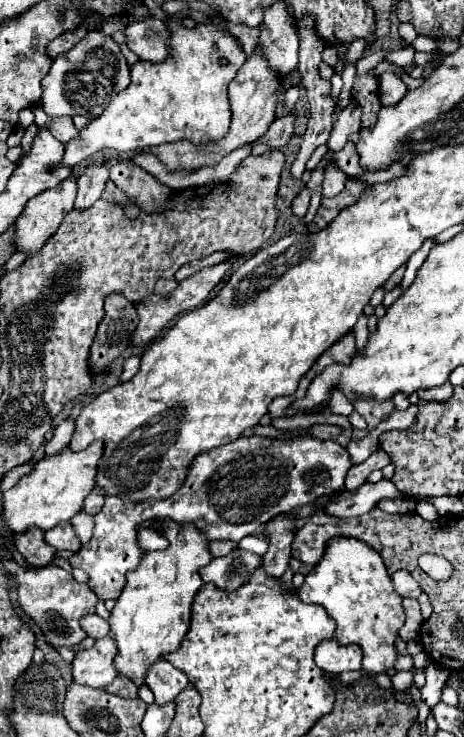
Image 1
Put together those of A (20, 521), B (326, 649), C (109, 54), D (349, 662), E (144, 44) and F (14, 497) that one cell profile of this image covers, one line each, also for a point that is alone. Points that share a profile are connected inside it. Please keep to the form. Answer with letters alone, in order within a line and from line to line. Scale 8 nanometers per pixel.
A F
B D
C
E

